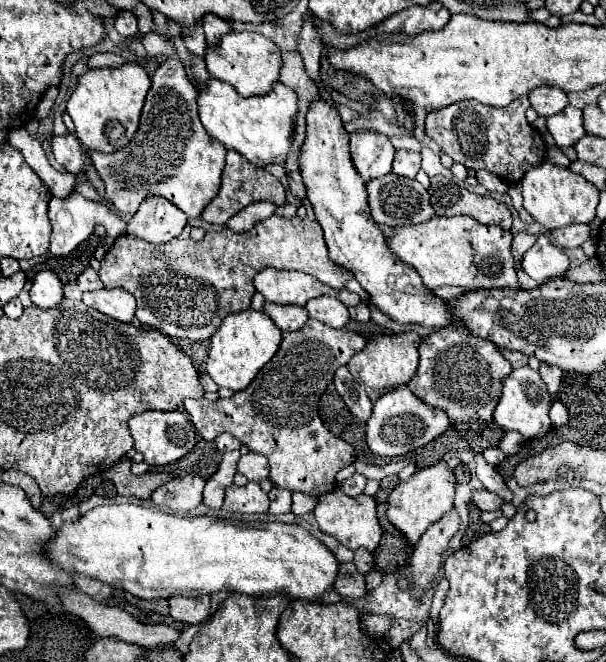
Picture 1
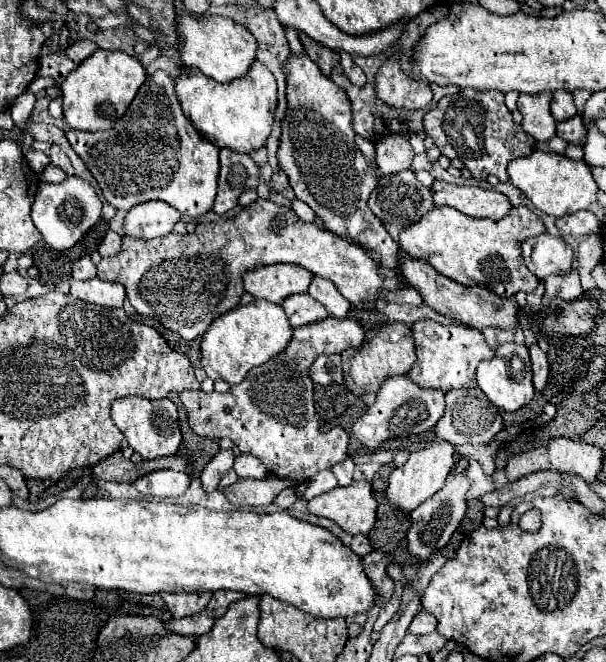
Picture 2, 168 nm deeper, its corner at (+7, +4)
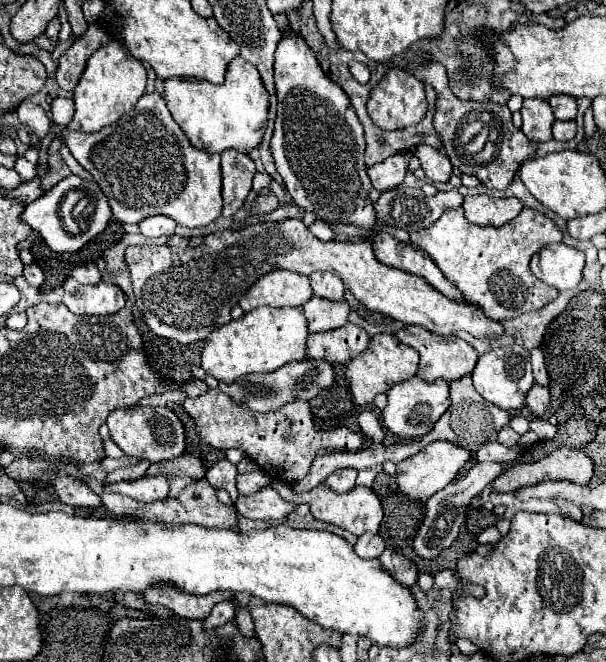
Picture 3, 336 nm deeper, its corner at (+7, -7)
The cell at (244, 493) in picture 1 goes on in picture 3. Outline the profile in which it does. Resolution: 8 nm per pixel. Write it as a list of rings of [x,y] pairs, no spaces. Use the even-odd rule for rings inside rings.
[[[271,485],[263,487],[261,491],[253,493],[253,495],[239,495],[237,503],[235,503],[239,515],[247,517],[247,519],[257,519],[257,521],[277,521],[277,519],[285,519],[295,505],[287,503],[277,489],[273,489]]]

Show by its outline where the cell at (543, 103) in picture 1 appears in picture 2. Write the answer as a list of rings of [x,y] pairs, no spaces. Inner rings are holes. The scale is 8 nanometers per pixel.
[[[551,92],[519,94],[519,100],[517,100],[517,108],[523,114],[521,126],[537,142],[547,142],[556,135],[556,122],[549,112],[551,96],[553,96]]]

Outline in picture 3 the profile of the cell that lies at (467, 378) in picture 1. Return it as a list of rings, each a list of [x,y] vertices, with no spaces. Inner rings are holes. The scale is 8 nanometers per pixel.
[[[409,325],[409,327],[401,327],[395,331],[395,337],[417,349],[419,355],[421,355],[421,363],[419,363],[419,371],[417,375],[423,379],[423,381],[435,381],[435,379],[445,379],[445,381],[453,381],[453,379],[459,379],[461,375],[467,375],[473,371],[475,363],[477,363],[477,351],[465,343],[463,339],[459,337],[441,337],[437,333],[431,333],[427,331],[425,327],[417,327],[417,325]]]

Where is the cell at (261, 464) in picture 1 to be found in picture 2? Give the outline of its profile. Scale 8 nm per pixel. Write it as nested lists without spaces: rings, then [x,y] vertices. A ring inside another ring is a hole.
[[[239,454],[235,458],[233,470],[239,474],[239,478],[267,478],[269,476],[263,462],[257,460],[257,456],[253,454]]]

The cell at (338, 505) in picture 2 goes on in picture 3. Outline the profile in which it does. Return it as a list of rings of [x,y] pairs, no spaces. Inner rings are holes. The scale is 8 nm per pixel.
[[[273,481],[272,487],[279,489],[281,497],[286,501],[300,505],[309,505],[309,511],[315,519],[319,521],[327,521],[327,523],[333,523],[337,527],[343,527],[355,535],[363,535],[365,531],[371,531],[371,533],[377,533],[379,531],[379,523],[383,519],[383,507],[381,507],[381,501],[379,497],[369,489],[369,487],[363,487],[363,485],[357,485],[353,487],[353,491],[347,491],[347,493],[337,493],[333,491],[331,487],[325,487],[323,483],[317,485],[315,489],[307,491],[307,493],[295,494],[292,488],[282,481]]]

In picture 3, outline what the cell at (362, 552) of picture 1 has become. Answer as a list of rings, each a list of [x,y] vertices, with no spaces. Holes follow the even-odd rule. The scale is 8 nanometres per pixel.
[[[369,531],[365,535],[361,535],[355,543],[355,553],[363,559],[375,559],[383,553],[383,549],[385,549],[383,537],[377,533],[369,533]]]

